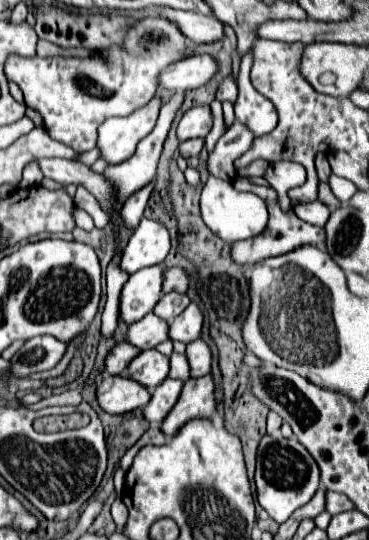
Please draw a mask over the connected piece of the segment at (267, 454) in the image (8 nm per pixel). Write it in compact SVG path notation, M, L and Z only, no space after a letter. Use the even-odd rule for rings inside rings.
M265 434L257 448L257 502L275 520L285 522L297 508L307 504L319 488L319 466L313 456L295 438L271 438Z

